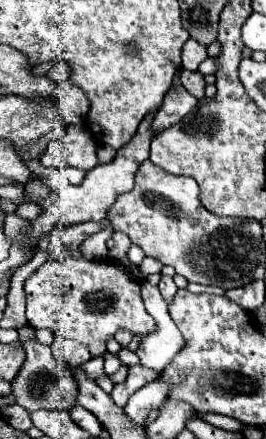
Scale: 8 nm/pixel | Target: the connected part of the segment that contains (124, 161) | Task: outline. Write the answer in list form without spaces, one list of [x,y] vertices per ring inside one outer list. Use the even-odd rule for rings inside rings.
[[[148,113],[136,135],[132,137],[132,141],[128,145],[124,145],[118,155],[114,157],[114,161],[106,163],[106,165],[96,165],[94,169],[90,169],[82,181],[82,185],[78,187],[68,187],[66,191],[58,191],[58,193],[50,193],[48,199],[44,199],[40,205],[44,209],[44,213],[32,221],[30,225],[30,243],[36,245],[40,241],[42,233],[50,233],[54,227],[58,225],[74,225],[74,223],[84,223],[84,221],[104,221],[106,213],[110,209],[110,205],[116,201],[116,197],[120,193],[126,193],[134,187],[134,173],[138,171],[138,167],[148,159],[150,155],[150,141],[154,139],[154,131],[152,131],[152,119],[156,113]]]

